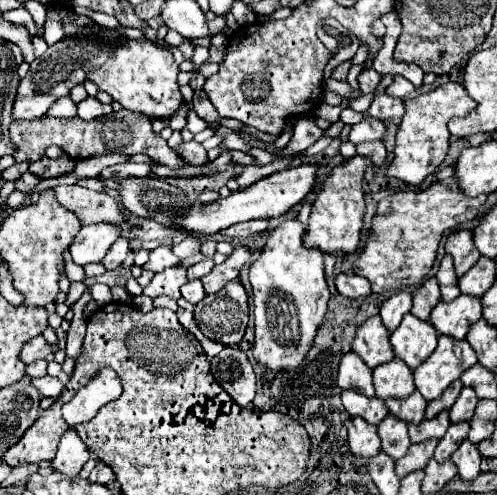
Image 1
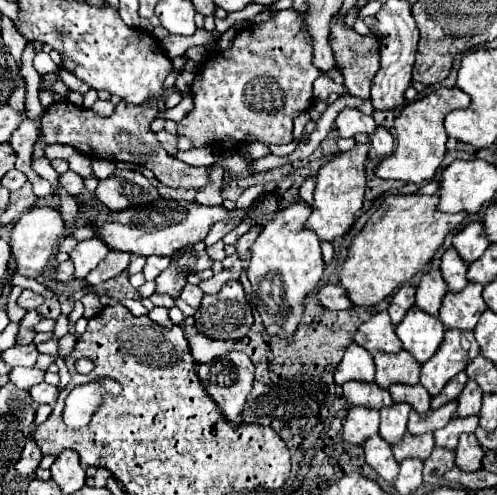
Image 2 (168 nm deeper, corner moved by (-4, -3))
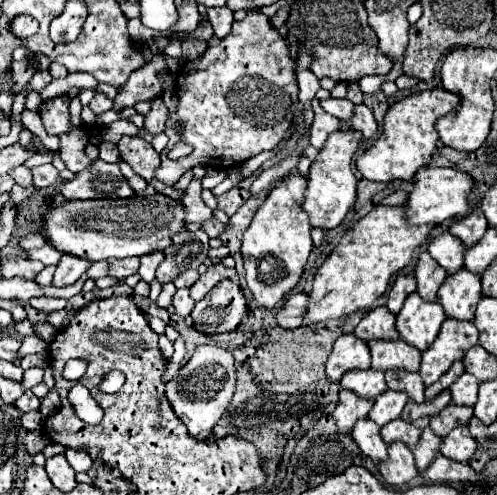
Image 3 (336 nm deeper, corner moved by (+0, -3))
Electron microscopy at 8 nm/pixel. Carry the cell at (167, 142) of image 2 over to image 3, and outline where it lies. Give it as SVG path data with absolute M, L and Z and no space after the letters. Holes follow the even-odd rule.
M156 98L152 102L152 110L146 114L146 124L144 124L144 130L150 132L152 136L160 134L166 130L166 120L168 120L168 110L162 102L162 98Z

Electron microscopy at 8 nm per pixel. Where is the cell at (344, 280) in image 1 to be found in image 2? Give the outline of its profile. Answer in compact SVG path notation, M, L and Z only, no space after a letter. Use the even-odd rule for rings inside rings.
M322 286L316 294L318 302L322 302L324 306L328 306L328 310L346 310L352 306L350 298L346 296L346 292L342 290L342 286Z

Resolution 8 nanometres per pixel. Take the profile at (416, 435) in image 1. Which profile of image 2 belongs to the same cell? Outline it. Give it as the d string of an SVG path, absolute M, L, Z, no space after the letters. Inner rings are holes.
M456 400L440 406L438 410L428 410L424 414L416 414L414 410L410 412L408 420L408 432L410 434L424 434L424 432L434 432L438 428L444 428L452 418L456 416Z

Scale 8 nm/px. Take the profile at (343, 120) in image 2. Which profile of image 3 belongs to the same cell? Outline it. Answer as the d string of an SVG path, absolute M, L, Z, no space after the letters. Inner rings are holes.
M328 98L328 100L322 100L322 102L320 102L320 106L322 106L328 114L336 116L336 118L338 118L338 120L342 120L342 122L352 120L352 116L354 116L354 102L346 100L346 98L342 98L342 100Z

